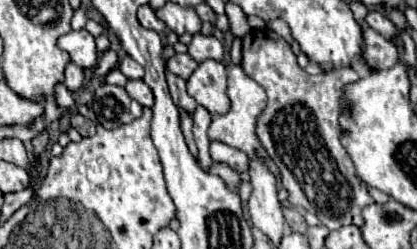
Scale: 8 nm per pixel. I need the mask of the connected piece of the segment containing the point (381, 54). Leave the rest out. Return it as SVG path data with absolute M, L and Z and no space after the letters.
M363 25L363 49L361 61L369 71L383 71L397 63L399 53L393 41L383 39L375 29Z

